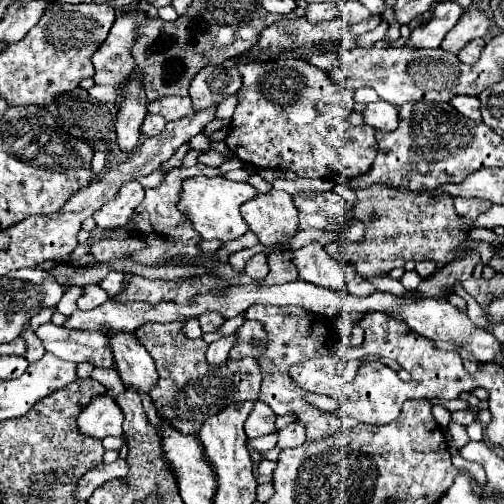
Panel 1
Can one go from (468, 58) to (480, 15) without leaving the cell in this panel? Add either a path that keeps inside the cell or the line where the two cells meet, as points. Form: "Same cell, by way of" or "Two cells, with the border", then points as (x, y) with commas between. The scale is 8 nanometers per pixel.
Two cells, with the border (457, 55), (458, 51), (463, 46), (465, 46), (467, 42), (472, 42), (474, 39), (477, 38), (485, 39)

